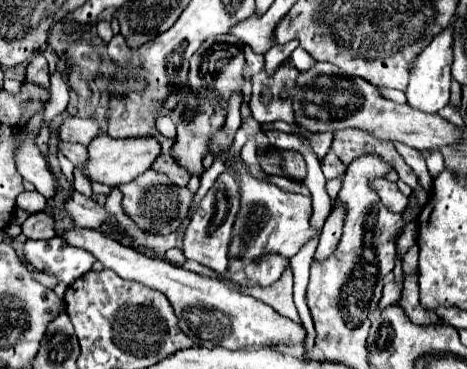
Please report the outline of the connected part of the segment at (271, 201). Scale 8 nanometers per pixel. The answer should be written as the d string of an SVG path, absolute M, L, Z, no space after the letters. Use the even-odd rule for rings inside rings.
M226 159L226 167L238 169L240 175L240 189L242 189L242 201L240 201L240 211L234 223L234 233L232 233L232 243L230 243L230 255L244 257L244 259L258 259L262 253L280 253L284 257L296 255L312 237L320 235L320 229L314 229L310 219L312 219L312 199L304 195L294 195L294 193L284 193L272 183L252 179L244 165L242 159Z

